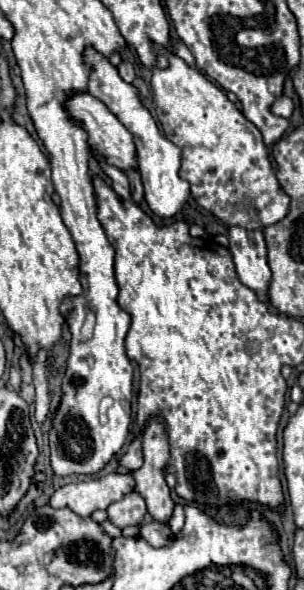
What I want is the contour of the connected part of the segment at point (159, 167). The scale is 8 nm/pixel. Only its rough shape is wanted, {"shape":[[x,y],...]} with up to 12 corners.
{"shape":[[88,47],[88,93],[134,135],[148,207],[174,219],[190,197],[180,149],[138,91]]}

